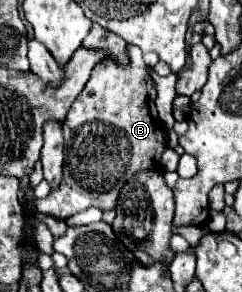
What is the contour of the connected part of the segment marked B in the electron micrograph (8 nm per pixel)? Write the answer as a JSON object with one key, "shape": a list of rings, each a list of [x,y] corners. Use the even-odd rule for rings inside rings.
{"shape":[[[126,48],[130,64],[118,68],[114,60],[102,60],[94,66],[86,88],[78,94],[64,120],[66,160],[64,176],[56,190],[46,198],[34,199],[38,212],[66,220],[72,214],[92,206],[112,210],[122,186],[138,172],[160,170],[160,158],[166,150],[162,120],[154,104],[156,90],[146,74],[146,64],[140,48]]]}

